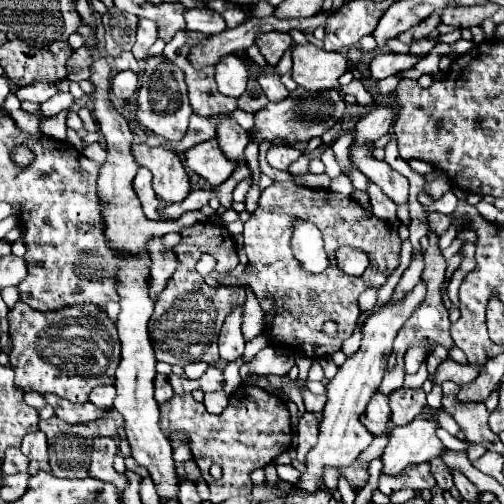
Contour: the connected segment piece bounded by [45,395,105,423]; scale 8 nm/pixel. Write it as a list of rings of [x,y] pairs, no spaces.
[[[45,395],[45,401],[55,409],[55,415],[59,419],[65,419],[67,423],[89,423],[89,421],[105,417],[105,411],[97,409],[93,403],[75,405],[75,403],[63,401],[57,395]]]

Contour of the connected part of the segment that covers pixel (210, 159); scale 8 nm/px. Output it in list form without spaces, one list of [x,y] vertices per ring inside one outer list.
[[[215,139],[199,143],[193,149],[189,149],[185,153],[185,163],[187,163],[187,167],[193,173],[197,173],[199,177],[203,177],[213,187],[219,187],[223,181],[227,181],[229,175],[233,173],[233,167],[235,167],[221,153],[221,149],[219,149],[219,145],[217,145]]]

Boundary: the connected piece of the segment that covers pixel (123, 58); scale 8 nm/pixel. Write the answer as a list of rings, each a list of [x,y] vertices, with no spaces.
[[[125,51],[125,53],[121,53],[117,59],[115,59],[115,69],[117,71],[125,71],[125,69],[131,69],[131,71],[139,71],[139,63],[137,63],[137,59],[133,57],[133,53],[131,51]]]

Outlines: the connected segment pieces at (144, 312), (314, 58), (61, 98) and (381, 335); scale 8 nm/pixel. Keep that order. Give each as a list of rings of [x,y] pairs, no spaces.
[[[101,55],[95,57],[93,75],[89,81],[95,83],[97,91],[93,93],[95,97],[95,119],[99,123],[99,129],[105,135],[107,141],[107,151],[109,157],[101,167],[99,173],[99,195],[103,203],[107,205],[103,215],[105,215],[105,235],[107,235],[107,245],[119,253],[125,253],[121,263],[119,263],[119,300],[120,312],[116,322],[118,337],[121,343],[121,365],[117,367],[117,397],[113,402],[113,408],[117,409],[125,417],[125,431],[127,431],[127,441],[133,451],[133,459],[149,471],[149,477],[153,479],[153,485],[159,493],[159,497],[179,497],[179,475],[175,471],[175,461],[173,461],[173,447],[169,439],[161,433],[159,429],[159,405],[153,399],[153,379],[155,379],[155,355],[153,355],[153,345],[149,341],[148,323],[154,311],[154,302],[147,295],[147,279],[149,279],[149,257],[145,253],[145,245],[149,237],[165,235],[169,231],[181,231],[189,225],[195,225],[197,221],[205,221],[207,215],[203,211],[189,211],[177,221],[149,221],[143,211],[141,203],[137,201],[131,181],[137,173],[137,163],[133,161],[131,155],[131,143],[133,143],[133,133],[129,127],[129,121],[121,117],[115,107],[109,101],[107,89],[109,89],[109,79],[111,79],[111,67],[105,63]]]
[[[297,45],[293,49],[291,77],[307,91],[341,91],[339,77],[349,69],[347,57],[341,53],[327,53],[315,45]]]
[[[57,93],[53,95],[49,101],[41,103],[41,115],[40,118],[52,117],[59,113],[63,109],[69,109],[73,105],[73,95],[71,93]]]
[[[423,279],[403,295],[403,299],[389,299],[383,307],[379,307],[365,323],[363,323],[363,341],[357,353],[347,357],[347,361],[339,367],[337,375],[327,385],[327,403],[323,409],[323,419],[319,423],[319,441],[317,445],[307,453],[307,471],[301,473],[297,481],[297,489],[315,493],[323,487],[323,469],[333,467],[341,471],[341,467],[353,463],[357,455],[367,449],[373,441],[373,435],[361,425],[359,415],[365,411],[365,405],[369,403],[375,387],[381,383],[383,373],[387,369],[387,359],[393,351],[393,341],[399,333],[399,329],[405,325],[405,321],[411,317],[415,307],[425,297],[425,283]]]

